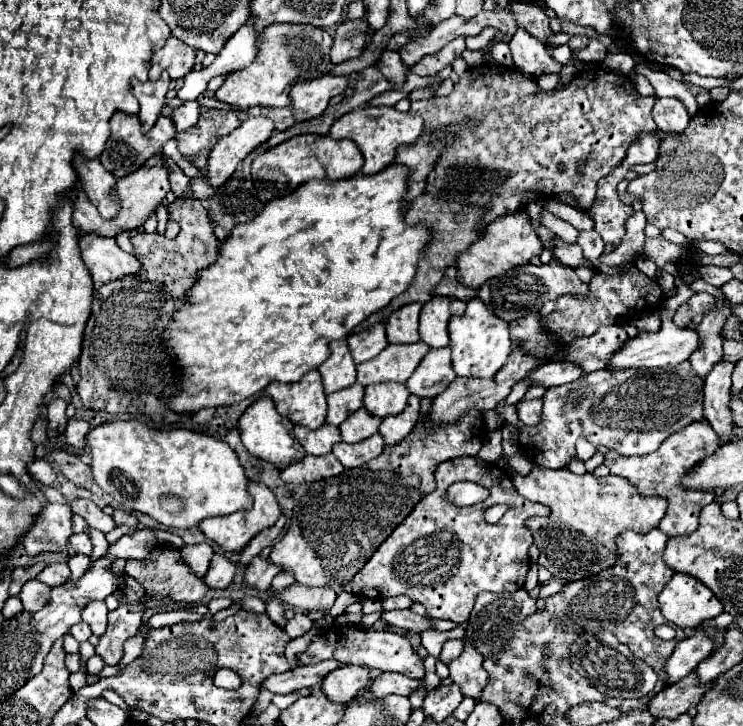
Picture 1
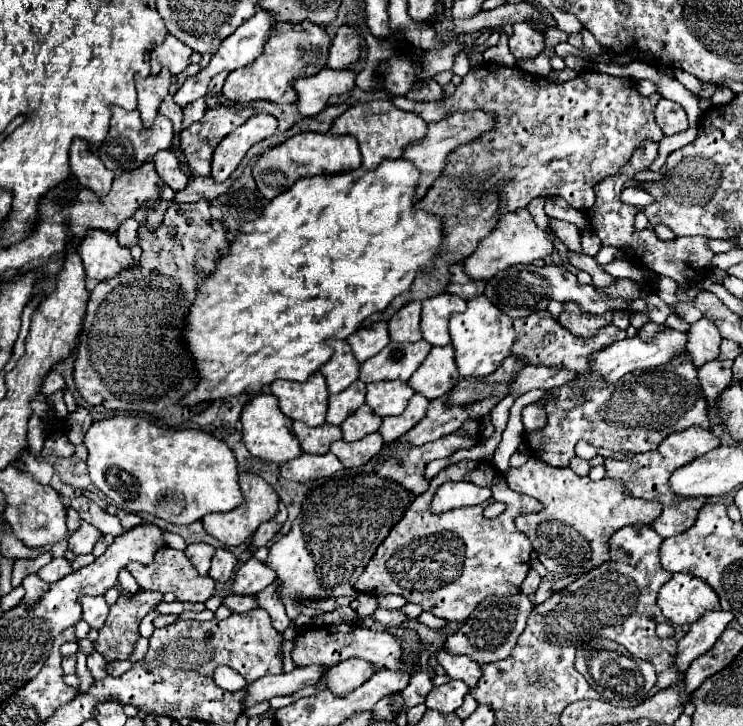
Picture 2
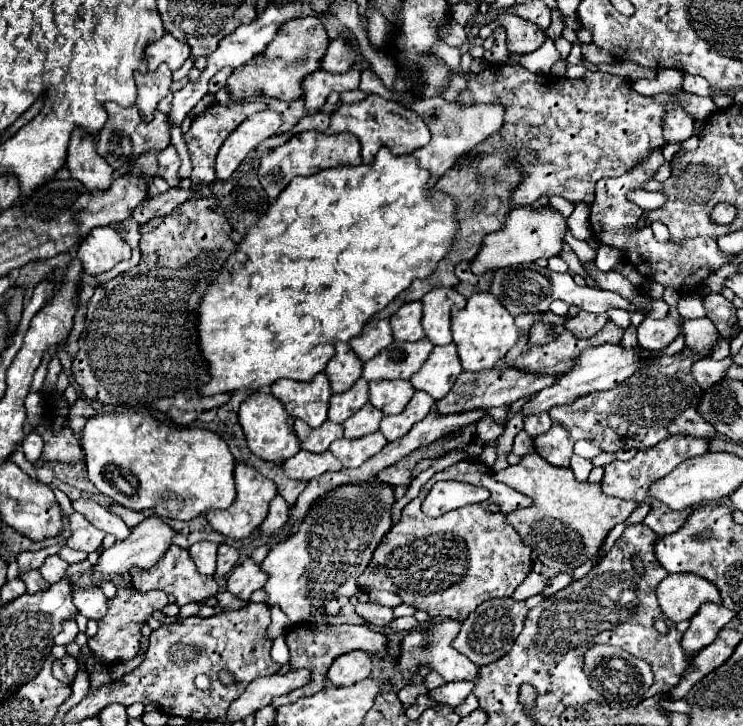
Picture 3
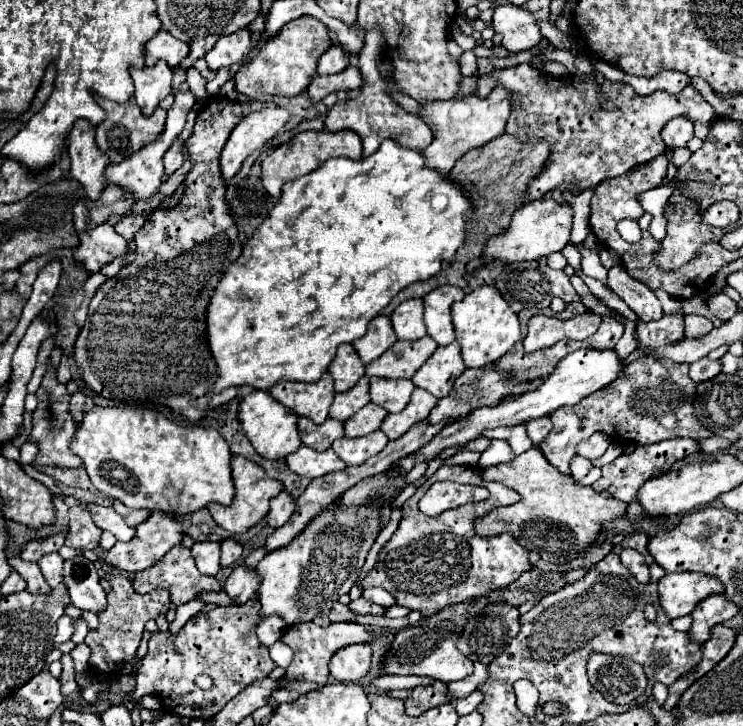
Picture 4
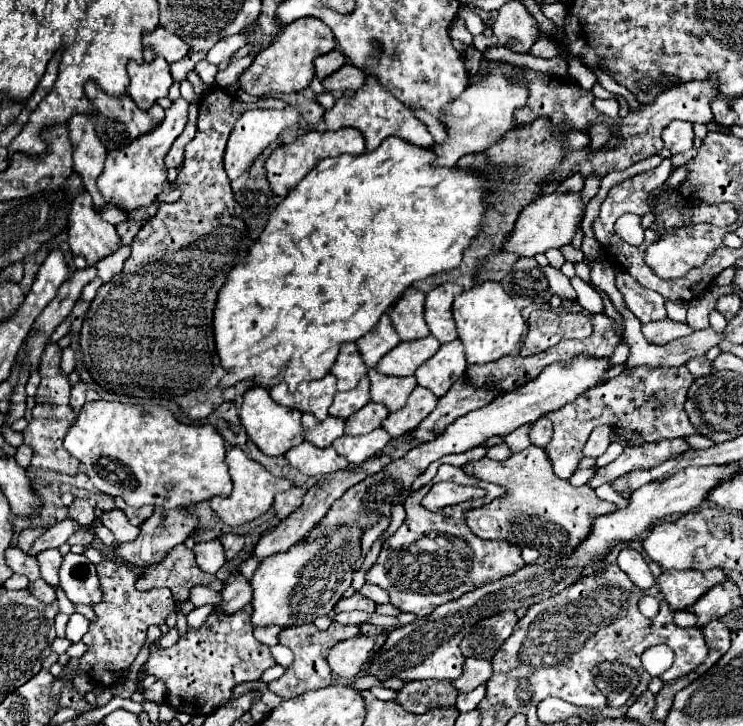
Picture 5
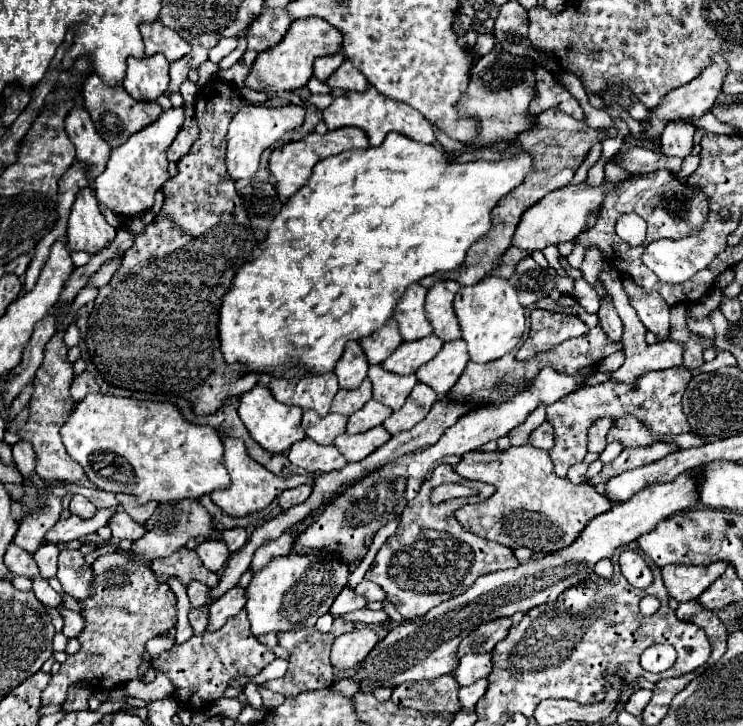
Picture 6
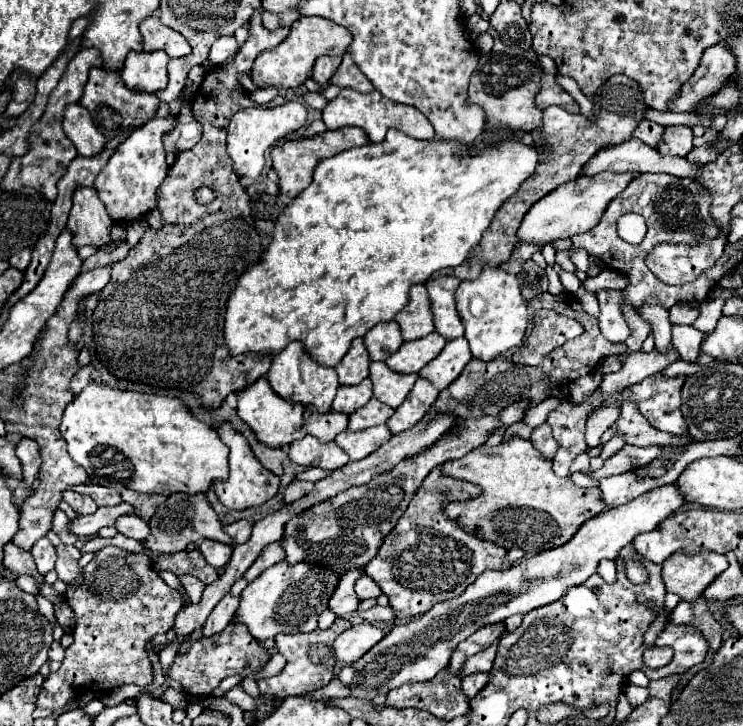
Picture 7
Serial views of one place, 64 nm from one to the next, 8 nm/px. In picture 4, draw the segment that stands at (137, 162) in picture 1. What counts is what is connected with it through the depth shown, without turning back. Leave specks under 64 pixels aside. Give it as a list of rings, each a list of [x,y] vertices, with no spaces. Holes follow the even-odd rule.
[[[92,92],[92,96],[94,96],[94,100],[102,106],[102,110],[106,112],[106,120],[96,126],[96,144],[100,146],[102,152],[108,154],[108,158],[110,158],[112,162],[120,162],[122,158],[130,156],[130,154],[136,152],[138,148],[142,148],[142,146],[146,146],[148,142],[156,140],[156,136],[164,130],[166,112],[164,112],[164,108],[160,108],[160,106],[152,112],[152,116],[144,116],[134,102],[124,102],[124,104],[112,102],[112,100],[108,100],[108,98],[98,96],[96,92]]]

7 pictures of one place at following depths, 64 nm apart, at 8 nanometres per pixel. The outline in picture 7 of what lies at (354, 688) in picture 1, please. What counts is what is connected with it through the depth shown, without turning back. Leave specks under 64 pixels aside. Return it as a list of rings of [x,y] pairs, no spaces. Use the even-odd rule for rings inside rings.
[[[354,624],[334,640],[334,652],[338,662],[352,664],[354,660],[362,658],[384,636],[386,632],[374,624]]]

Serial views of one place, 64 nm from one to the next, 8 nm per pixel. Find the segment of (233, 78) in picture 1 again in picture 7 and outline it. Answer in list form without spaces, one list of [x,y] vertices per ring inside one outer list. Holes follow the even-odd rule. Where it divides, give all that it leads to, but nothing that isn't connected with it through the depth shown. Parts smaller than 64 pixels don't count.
[[[318,16],[300,18],[300,20],[294,22],[294,28],[290,30],[288,38],[282,44],[278,44],[274,50],[262,52],[256,58],[250,78],[260,88],[268,88],[268,86],[296,88],[306,78],[310,78],[312,66],[314,66],[314,62],[320,56],[324,56],[324,54],[328,54],[328,56],[342,56],[350,42],[352,42],[352,34],[344,26],[338,26],[336,22],[332,22],[328,18],[318,18]]]

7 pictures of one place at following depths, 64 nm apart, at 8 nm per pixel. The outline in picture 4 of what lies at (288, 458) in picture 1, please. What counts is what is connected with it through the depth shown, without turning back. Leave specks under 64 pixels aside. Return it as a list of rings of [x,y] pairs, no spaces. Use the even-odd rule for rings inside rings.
[[[254,390],[242,398],[240,410],[238,410],[238,420],[240,420],[248,440],[256,448],[256,452],[264,458],[270,458],[270,460],[286,458],[290,452],[296,452],[302,444],[300,430],[298,430],[298,416],[292,414],[288,408],[284,408],[280,402],[276,402],[270,396],[270,392],[266,392],[266,390]]]

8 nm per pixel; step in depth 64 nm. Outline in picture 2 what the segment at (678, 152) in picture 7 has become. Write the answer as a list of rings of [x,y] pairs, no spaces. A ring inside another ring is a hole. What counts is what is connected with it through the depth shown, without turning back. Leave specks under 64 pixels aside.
[[[660,100],[656,106],[656,122],[662,128],[664,136],[674,136],[688,130],[688,118],[684,108],[672,100]]]

